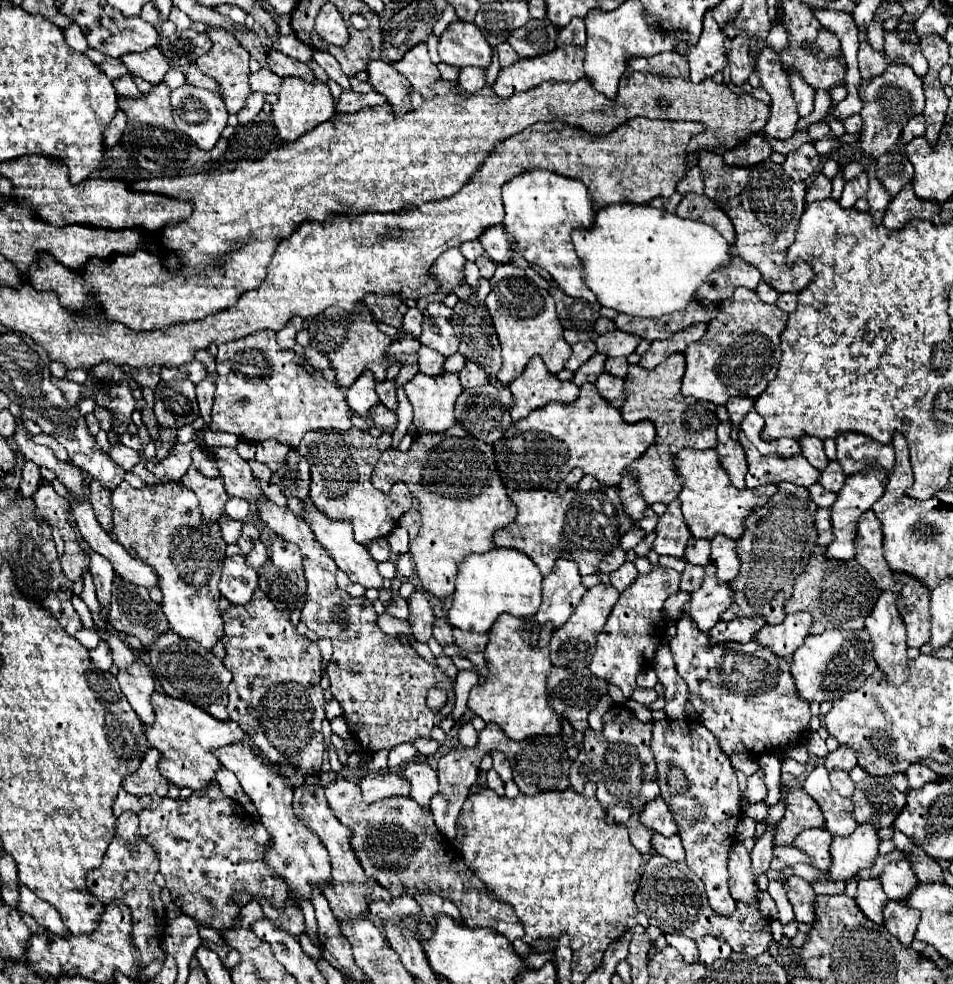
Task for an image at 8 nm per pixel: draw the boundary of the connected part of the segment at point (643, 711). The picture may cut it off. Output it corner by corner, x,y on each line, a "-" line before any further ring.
633,699
626,700
624,705
626,705
626,707
628,707
628,709
630,709
643,723
652,720
651,711
647,708
647,706
638,704
638,702
634,701

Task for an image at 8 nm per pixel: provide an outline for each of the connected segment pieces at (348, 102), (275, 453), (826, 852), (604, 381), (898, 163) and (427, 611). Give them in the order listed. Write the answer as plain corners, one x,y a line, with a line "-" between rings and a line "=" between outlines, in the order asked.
342,91
340,101
336,105
336,111
340,111
340,113
356,113
360,109
374,107
374,105
386,105
386,97
378,95
376,91
370,91
370,93
=
266,439
266,441
260,441
258,443
256,459
260,463
266,463
272,471
278,471
284,465
284,459
286,459
286,453
288,451
290,451
288,445
278,443
276,439
=
826,827
806,829
794,841
796,847
800,847
812,857
812,865
820,871
830,869
830,843
832,843
832,837
830,837
830,831
826,831
=
602,373
596,381
596,387
600,391
600,395
604,399
608,399
614,407
622,407
624,399
626,399
626,391
624,391
624,379
618,379
614,375
608,375
608,373
=
886,153
882,157
878,157
878,179
886,185
886,189
892,193
892,197
906,185
912,181
914,177
914,169
912,163
898,155
898,153
=
416,591
410,599
408,599
408,607
410,607
410,625
412,625
412,633
416,637
416,641
428,643
428,639
432,637
432,623
436,619
434,609
430,607
430,603
426,601
422,591

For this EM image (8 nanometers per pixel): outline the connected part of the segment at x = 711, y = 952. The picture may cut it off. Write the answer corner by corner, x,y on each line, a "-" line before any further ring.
706,935
706,937
698,939
696,943
698,943
698,949
700,949
700,963
702,965
712,965
716,959
722,959
722,957
732,953
732,949
726,941
716,939
712,935

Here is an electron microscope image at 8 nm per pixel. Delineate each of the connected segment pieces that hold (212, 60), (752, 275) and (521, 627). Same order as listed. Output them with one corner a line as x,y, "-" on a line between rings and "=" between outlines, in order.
208,27
206,29
208,33
208,39
212,41
212,47
208,53
204,53
202,57
198,57
198,67
204,75
210,75
214,77
218,83
220,83
220,97
224,99
226,103
226,109
228,113
236,115
244,103
246,103
246,97
250,95
250,83
248,83
248,77
250,77
250,69
248,69
248,51
234,39
232,33
220,29
220,27
=
734,257
726,269
714,273
698,289
698,297
710,299
712,303
722,303
724,299
728,299
734,293
736,287
756,289
760,281
762,281
762,275
756,267
752,267
750,263
746,263
740,257
=
502,613
498,621
490,629
490,641
484,649
484,657
488,663
488,679
484,685
476,685
470,691
468,697
468,709
482,717
486,723
498,723
504,733
510,739
526,739
534,735
556,735
562,731
560,717
556,711
552,711
548,701
548,689
546,679
552,669
550,663
550,649
544,647
532,647
530,635
532,635
532,621
526,621
522,617
506,615

